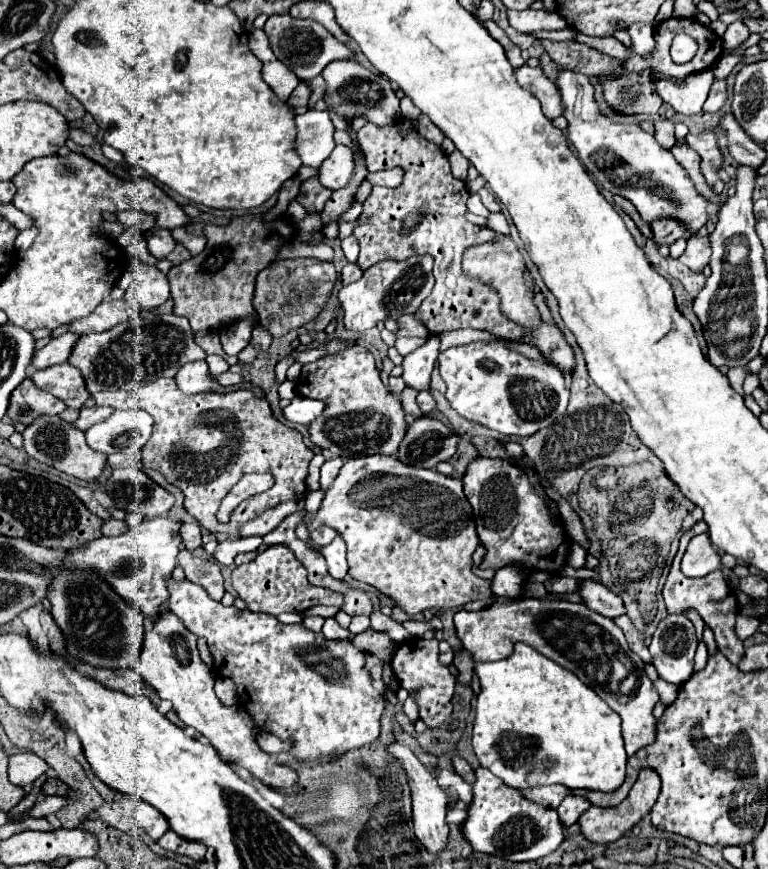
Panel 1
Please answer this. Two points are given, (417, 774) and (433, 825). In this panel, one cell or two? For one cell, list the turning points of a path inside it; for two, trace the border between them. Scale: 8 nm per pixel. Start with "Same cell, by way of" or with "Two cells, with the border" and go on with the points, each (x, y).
Same cell, by way of (435, 799)

